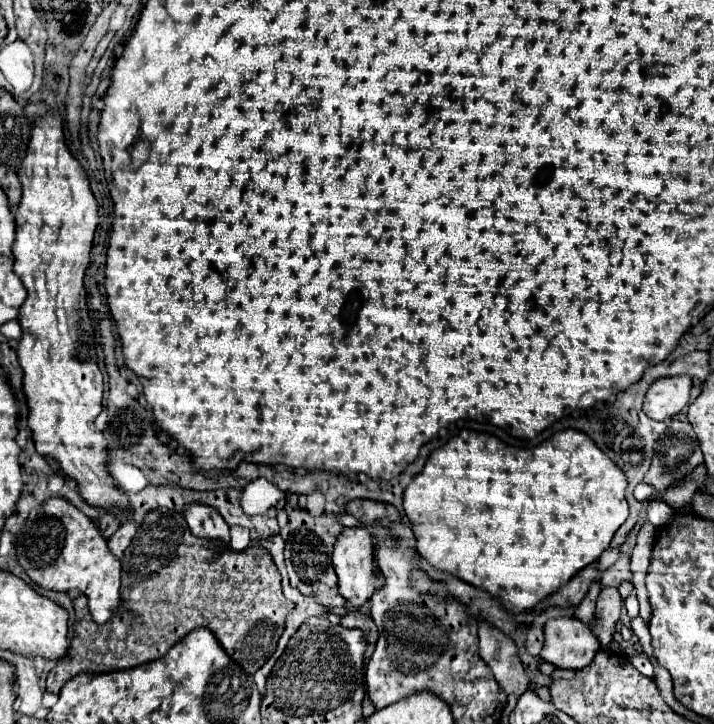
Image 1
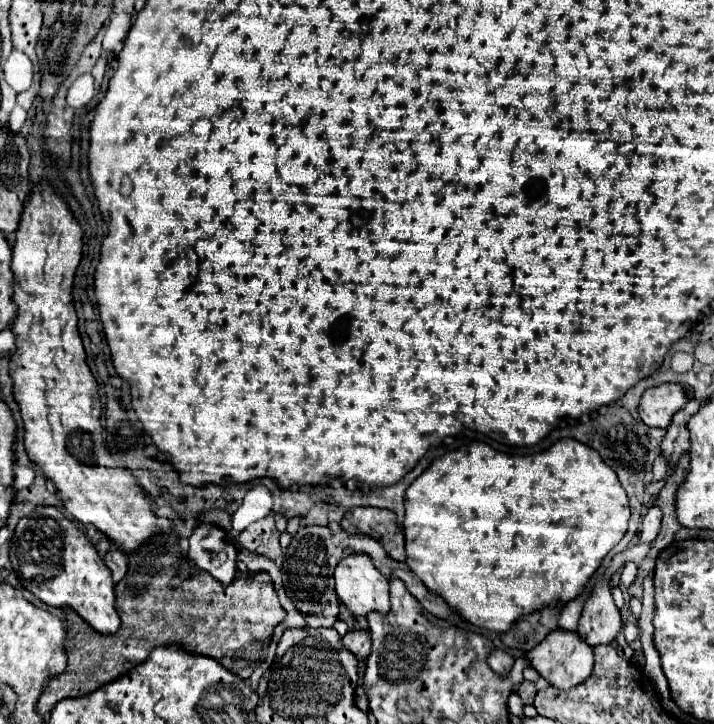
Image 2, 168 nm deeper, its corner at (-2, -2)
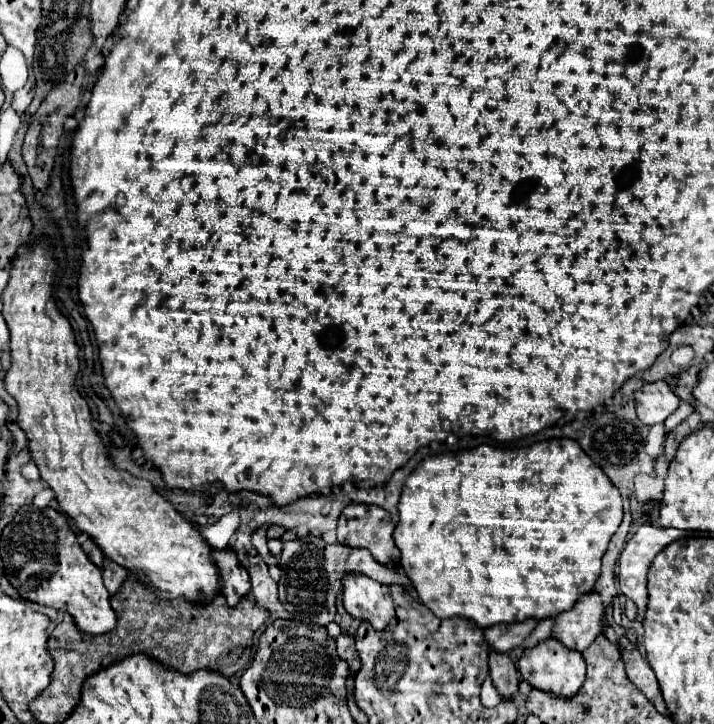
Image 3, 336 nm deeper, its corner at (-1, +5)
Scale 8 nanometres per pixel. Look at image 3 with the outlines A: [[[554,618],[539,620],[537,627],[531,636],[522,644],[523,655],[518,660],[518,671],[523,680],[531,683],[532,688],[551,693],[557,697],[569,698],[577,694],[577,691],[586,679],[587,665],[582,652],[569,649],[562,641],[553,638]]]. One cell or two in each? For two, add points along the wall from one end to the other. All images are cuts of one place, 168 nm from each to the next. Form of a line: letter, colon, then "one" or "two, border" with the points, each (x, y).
A: two, border (552, 637), (541, 640), (532, 647), (524, 648)

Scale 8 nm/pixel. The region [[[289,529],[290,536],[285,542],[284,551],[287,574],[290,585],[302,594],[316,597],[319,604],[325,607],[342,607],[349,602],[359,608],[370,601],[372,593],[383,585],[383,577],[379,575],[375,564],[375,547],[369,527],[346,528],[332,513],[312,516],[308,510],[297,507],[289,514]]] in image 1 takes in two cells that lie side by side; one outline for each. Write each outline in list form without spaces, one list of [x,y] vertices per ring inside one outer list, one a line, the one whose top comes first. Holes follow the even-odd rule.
[[[297,507],[289,514],[289,529],[284,557],[290,585],[302,594],[316,597],[319,604],[325,607],[345,606],[347,600],[339,593],[332,565],[333,546],[343,532],[343,525],[332,513],[312,516],[308,510]]]
[[[365,525],[355,528],[343,527],[343,532],[334,543],[332,565],[339,593],[354,607],[362,607],[370,601],[372,593],[383,585],[383,577],[379,575],[375,564],[374,551],[373,536],[370,528]]]

